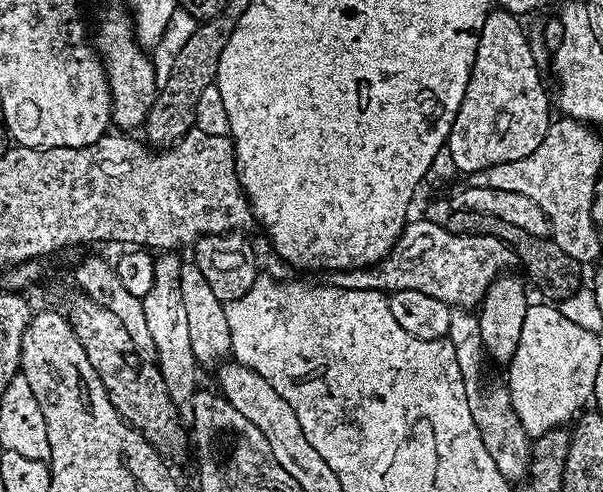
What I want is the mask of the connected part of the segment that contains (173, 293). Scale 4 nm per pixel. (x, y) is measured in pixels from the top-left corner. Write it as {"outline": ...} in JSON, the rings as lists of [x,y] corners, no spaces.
{"outline":[[[165,250],[160,253],[154,262],[154,282],[151,290],[146,296],[141,298],[143,302],[143,314],[147,318],[147,331],[151,334],[153,352],[156,363],[159,365],[163,378],[167,382],[169,392],[173,395],[173,402],[178,406],[188,405],[195,391],[193,379],[197,376],[199,361],[191,350],[191,330],[187,326],[187,306],[183,306],[183,286],[181,285],[182,257],[177,257],[178,253],[173,250]]]}

